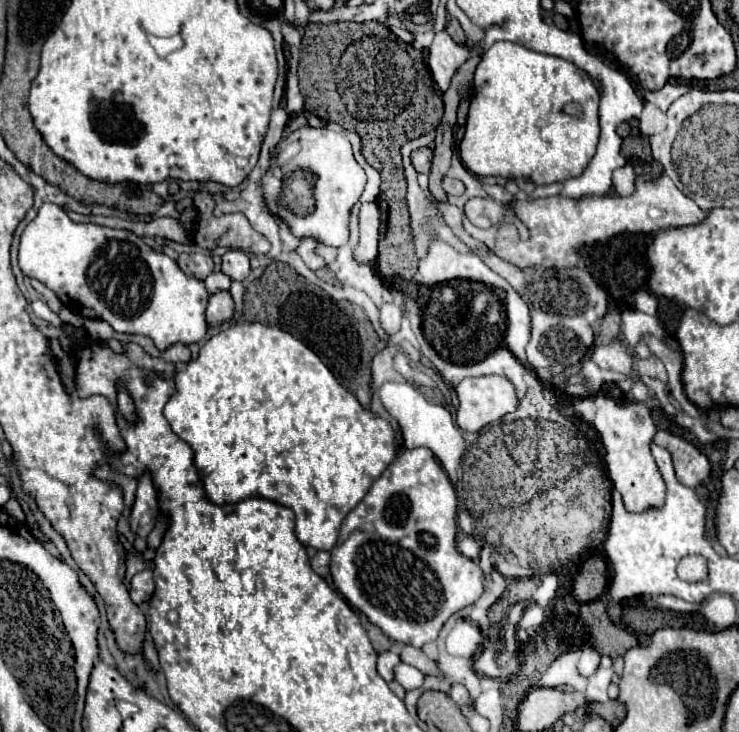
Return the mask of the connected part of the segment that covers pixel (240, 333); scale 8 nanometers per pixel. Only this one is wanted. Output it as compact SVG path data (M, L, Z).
M244 322L244 324L236 324L228 330L222 330L220 334L212 336L202 348L200 348L200 356L190 360L184 368L182 374L174 376L174 384L176 390L170 396L170 400L164 406L164 416L170 422L170 428L174 430L176 436L180 436L194 452L194 466L198 470L202 488L204 488L204 496L212 502L212 504L236 504L242 502L246 498L266 498L272 500L280 506L286 506L294 512L296 516L296 538L304 544L310 546L314 550L332 550L332 546L338 540L338 532L340 532L340 524L346 518L346 514L364 498L364 494L368 492L368 488L372 486L372 482L394 462L396 458L396 446L394 446L394 432L388 420L376 416L372 410L366 410L356 396L352 396L336 378L334 374L328 370L328 366L308 348L304 346L300 340L296 340L292 334L276 328L276 326L264 326L260 322Z

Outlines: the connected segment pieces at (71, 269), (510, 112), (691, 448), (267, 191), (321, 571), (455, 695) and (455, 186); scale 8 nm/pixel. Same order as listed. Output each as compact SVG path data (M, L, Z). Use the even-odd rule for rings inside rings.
M44 204L36 220L32 220L22 234L18 260L24 276L46 284L56 292L62 304L70 306L82 318L104 318L104 322L120 334L142 334L150 338L160 352L174 344L196 344L206 336L208 324L204 320L204 312L210 294L204 282L188 278L170 256L154 252L134 232L112 230L96 224L74 224L60 206Z
M496 42L484 56L474 74L472 104L466 122L466 134L460 144L464 166L476 176L526 176L534 184L564 182L584 172L598 144L598 86L572 62L528 50L514 42Z
M660 430L654 442L672 454L676 476L684 486L698 488L710 478L710 462L706 454L688 440Z
M302 126L296 132L292 132L290 140L300 142L300 152L296 156L292 156L286 164L272 160L268 174L260 182L266 210L270 214L278 216L282 222L286 222L290 232L298 238L314 238L320 244L336 246L336 248L344 246L348 242L350 210L360 200L362 190L366 186L366 172L354 160L350 140L342 132L332 132L332 130L326 130L326 128L310 128L310 126ZM296 170L312 172L312 174L318 176L318 182L316 182L316 212L314 214L299 217L280 206L278 202L282 188L284 188L284 178Z
M316 552L316 556L310 560L312 564L312 570L318 574L318 576L326 576L328 574L328 564L330 564L330 554L328 552Z
M462 684L452 686L452 696L450 696L458 706L468 706L470 704L470 694Z
M448 176L442 180L442 188L446 190L446 194L454 194L454 196L460 196L464 192L464 184L460 180L454 180Z

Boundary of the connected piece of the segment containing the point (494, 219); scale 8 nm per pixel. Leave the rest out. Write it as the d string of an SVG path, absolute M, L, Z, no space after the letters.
M472 198L466 202L464 212L474 226L490 228L490 226L500 224L500 220L504 216L504 206L496 204L494 200L488 200L488 198Z

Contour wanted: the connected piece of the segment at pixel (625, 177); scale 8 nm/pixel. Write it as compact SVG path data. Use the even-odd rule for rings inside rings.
M630 164L616 170L616 174L614 174L614 192L620 194L620 196L632 194L634 192L634 178L636 178L636 174L634 174Z

